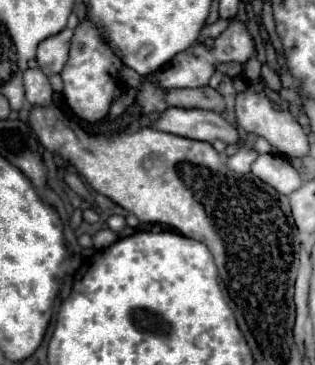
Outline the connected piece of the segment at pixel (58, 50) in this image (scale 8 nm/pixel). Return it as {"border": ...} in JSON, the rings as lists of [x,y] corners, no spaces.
{"border":[[[63,29],[61,33],[45,39],[37,47],[37,63],[45,75],[55,75],[63,69],[63,65],[69,59],[69,43],[71,43],[73,31]]]}

